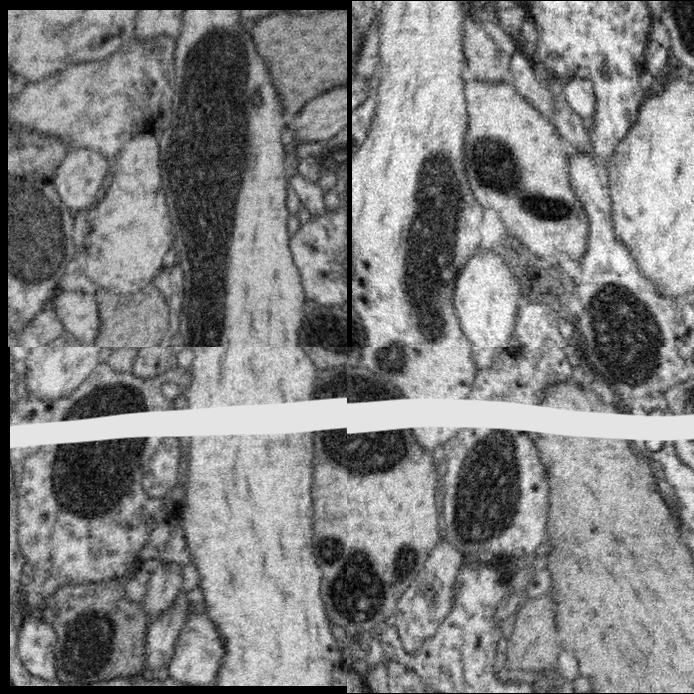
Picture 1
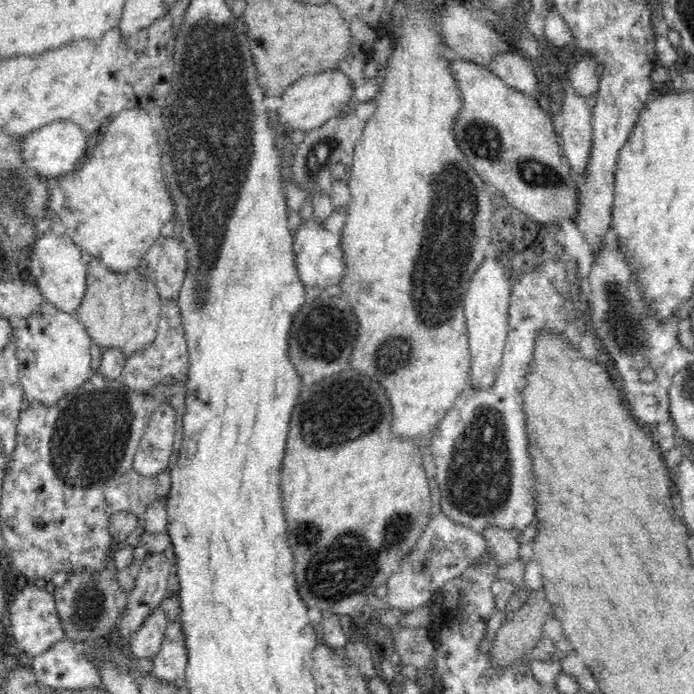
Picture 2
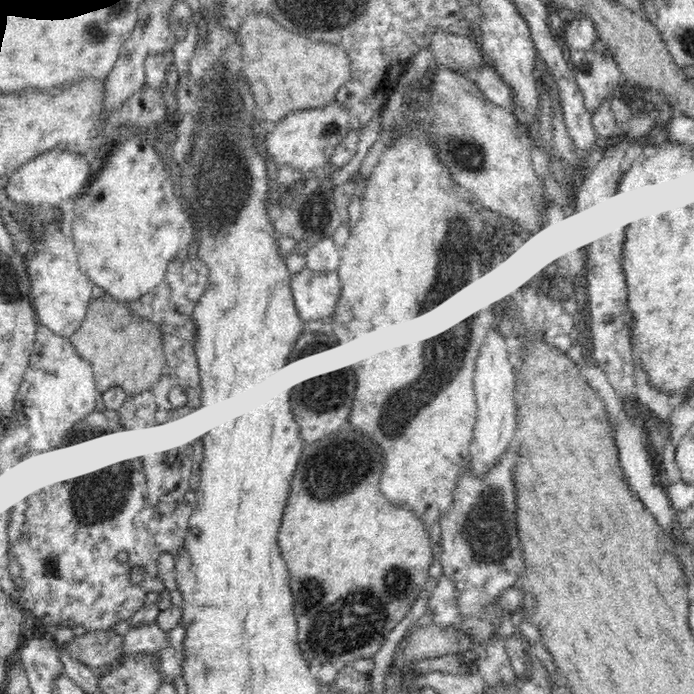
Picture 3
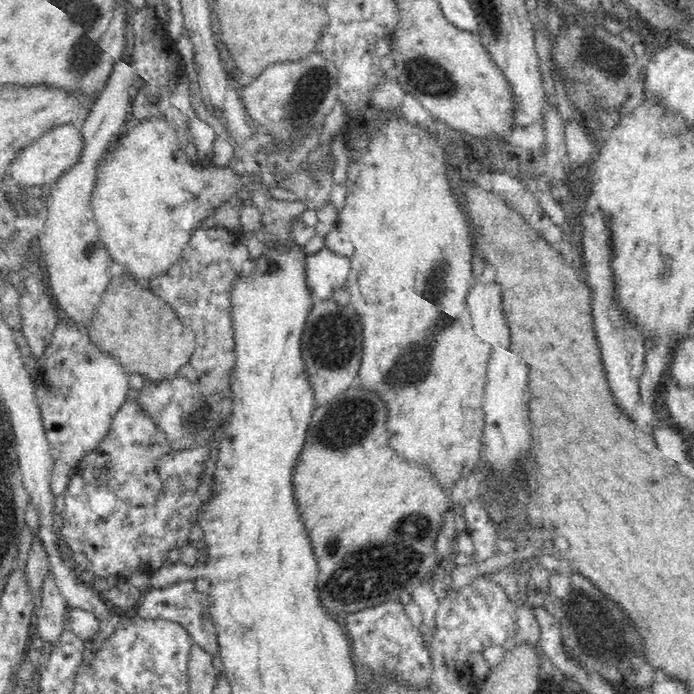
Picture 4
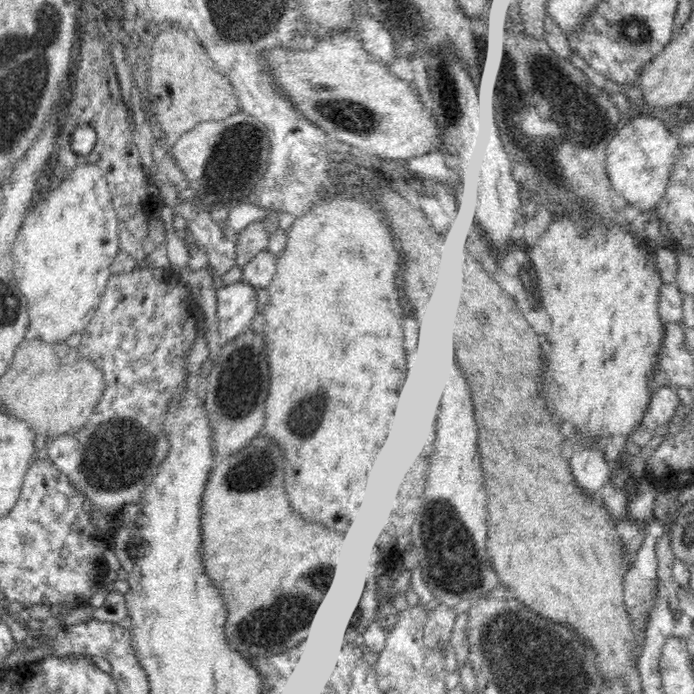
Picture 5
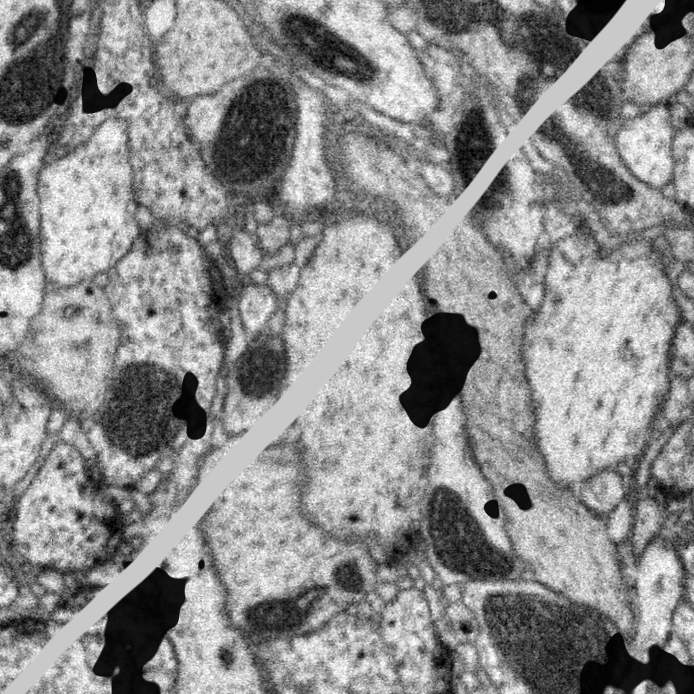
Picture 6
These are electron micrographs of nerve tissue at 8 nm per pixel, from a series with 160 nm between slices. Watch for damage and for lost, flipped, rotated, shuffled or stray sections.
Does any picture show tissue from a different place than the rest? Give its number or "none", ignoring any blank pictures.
none

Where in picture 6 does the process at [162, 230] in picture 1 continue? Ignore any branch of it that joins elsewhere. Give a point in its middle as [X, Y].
[90, 212]

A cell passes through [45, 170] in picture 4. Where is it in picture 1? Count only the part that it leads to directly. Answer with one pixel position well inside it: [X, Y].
[82, 174]

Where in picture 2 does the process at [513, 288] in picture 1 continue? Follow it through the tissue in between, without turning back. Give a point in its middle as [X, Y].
[487, 306]

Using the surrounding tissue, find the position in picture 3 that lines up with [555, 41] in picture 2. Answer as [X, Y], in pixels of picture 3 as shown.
[570, 75]

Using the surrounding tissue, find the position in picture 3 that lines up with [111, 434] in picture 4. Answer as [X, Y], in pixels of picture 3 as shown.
[85, 483]

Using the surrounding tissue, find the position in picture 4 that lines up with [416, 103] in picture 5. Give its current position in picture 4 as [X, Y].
[460, 54]

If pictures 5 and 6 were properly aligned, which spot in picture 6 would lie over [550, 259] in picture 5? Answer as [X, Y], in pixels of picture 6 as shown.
[580, 246]

